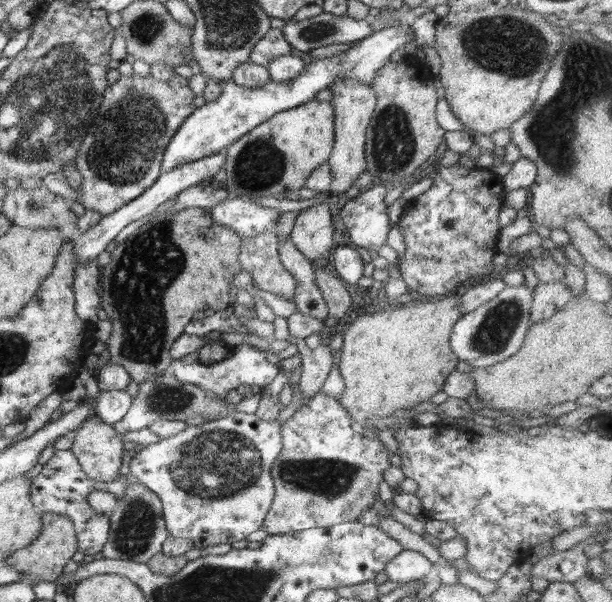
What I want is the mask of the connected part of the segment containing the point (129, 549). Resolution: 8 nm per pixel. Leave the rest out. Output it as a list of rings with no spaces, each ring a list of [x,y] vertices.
[[[130,482],[126,492],[118,500],[118,505],[109,515],[110,532],[102,555],[106,559],[121,559],[136,563],[148,563],[148,560],[160,552],[164,541],[169,537],[162,513],[161,499],[152,490],[140,482]]]

